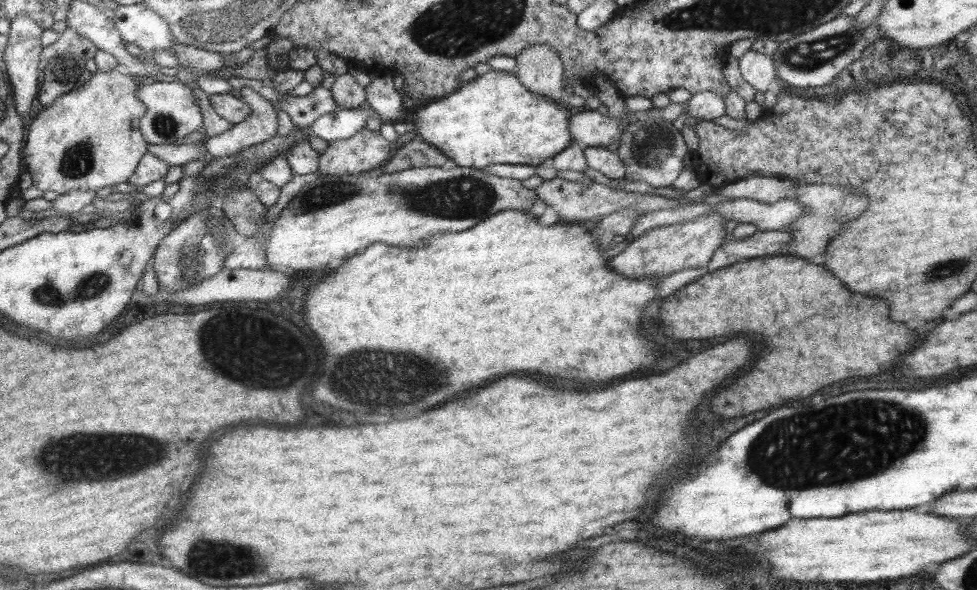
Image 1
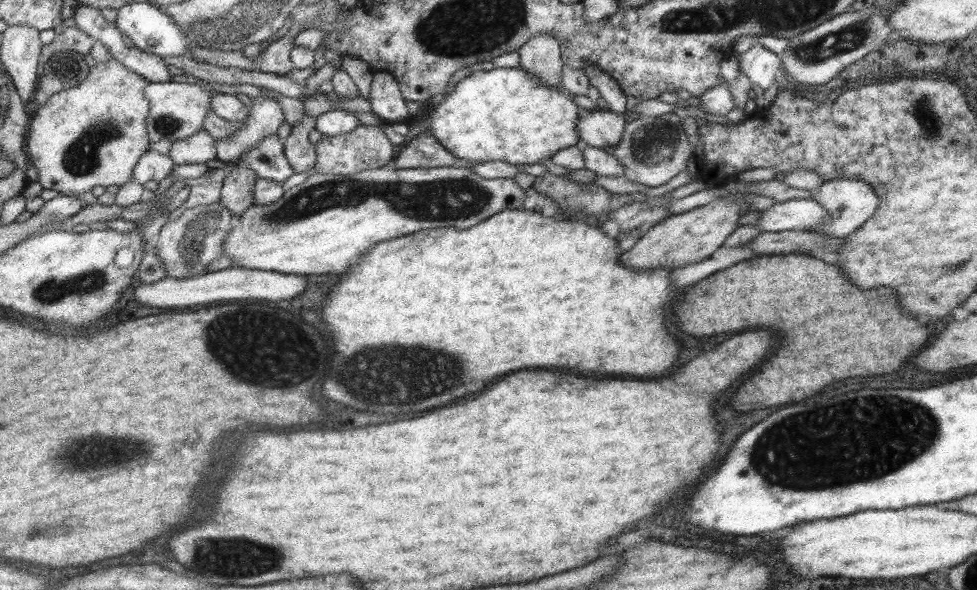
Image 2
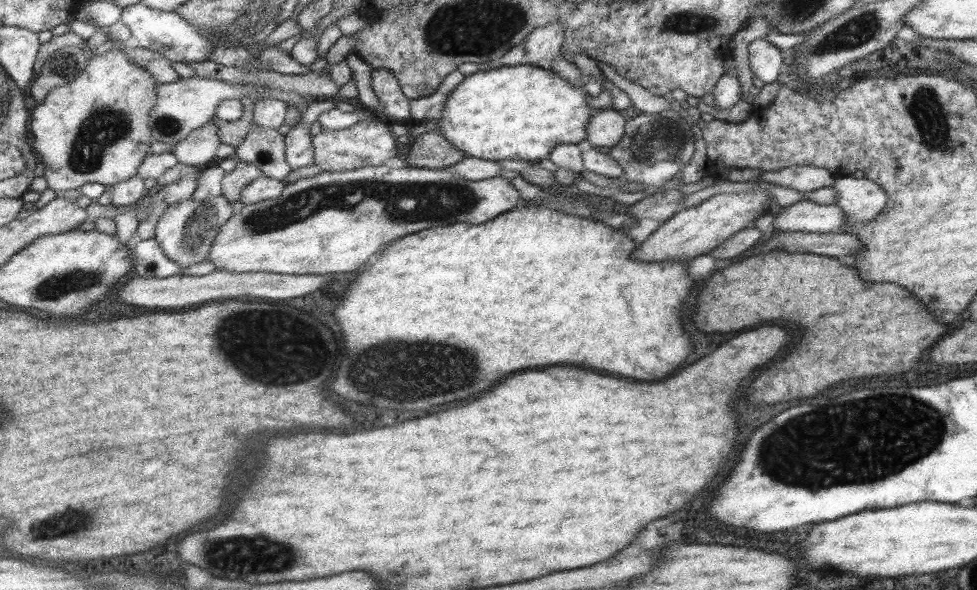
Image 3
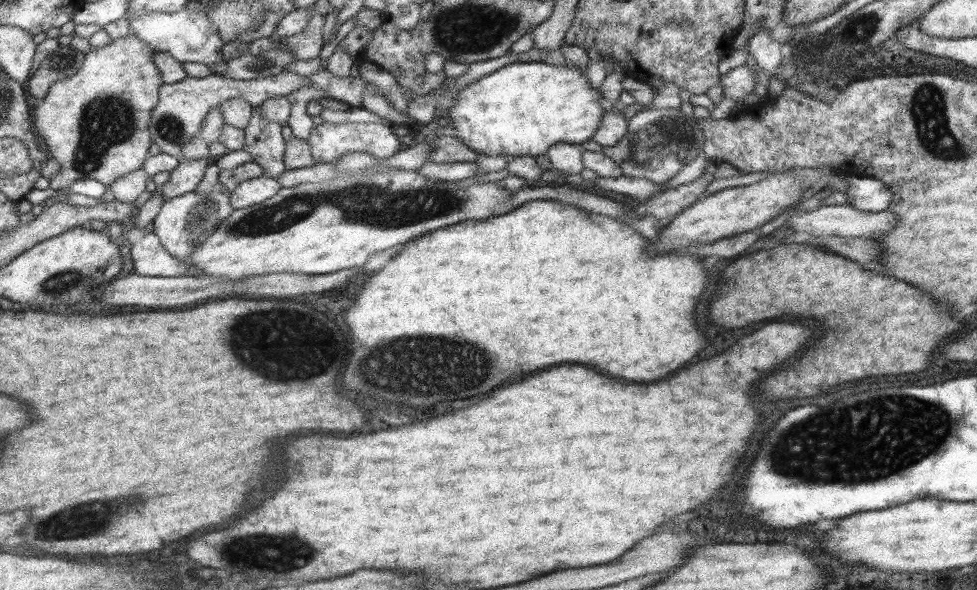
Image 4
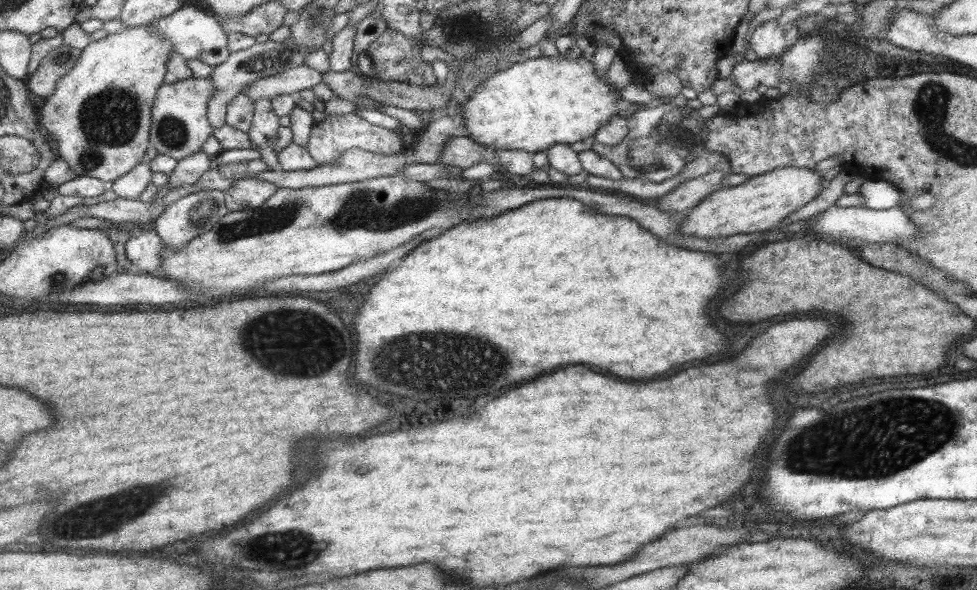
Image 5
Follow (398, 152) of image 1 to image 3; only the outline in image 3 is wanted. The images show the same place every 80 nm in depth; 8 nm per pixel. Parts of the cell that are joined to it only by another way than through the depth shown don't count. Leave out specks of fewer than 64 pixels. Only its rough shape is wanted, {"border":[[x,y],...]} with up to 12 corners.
{"border":[[439,132],[404,148],[405,166],[433,170],[465,158]]}

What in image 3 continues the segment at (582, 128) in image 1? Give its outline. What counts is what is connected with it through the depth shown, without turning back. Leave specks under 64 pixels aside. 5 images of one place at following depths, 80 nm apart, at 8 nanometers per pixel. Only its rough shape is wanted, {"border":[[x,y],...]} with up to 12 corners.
{"border":[[611,107],[587,124],[592,146],[615,146],[625,134],[625,119]]}

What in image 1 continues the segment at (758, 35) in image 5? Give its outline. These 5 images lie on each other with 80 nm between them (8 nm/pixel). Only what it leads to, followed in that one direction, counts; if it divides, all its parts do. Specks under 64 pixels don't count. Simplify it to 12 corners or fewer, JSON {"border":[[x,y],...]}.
{"border":[[748,49],[738,61],[741,77],[764,93],[776,78],[771,56]]}

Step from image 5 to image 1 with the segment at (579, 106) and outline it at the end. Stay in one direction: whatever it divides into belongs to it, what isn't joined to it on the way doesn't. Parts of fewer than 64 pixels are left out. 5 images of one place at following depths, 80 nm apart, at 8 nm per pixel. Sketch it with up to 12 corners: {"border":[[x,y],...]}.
{"border":[[490,70],[417,109],[455,167],[540,165],[573,110]]}

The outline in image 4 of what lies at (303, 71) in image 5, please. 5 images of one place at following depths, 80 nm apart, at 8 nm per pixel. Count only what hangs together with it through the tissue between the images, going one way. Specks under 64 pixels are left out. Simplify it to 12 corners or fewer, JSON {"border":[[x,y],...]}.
{"border":[[283,72],[253,80],[209,75],[164,84],[152,114],[161,152],[182,148],[214,108],[254,107],[306,84]]}

